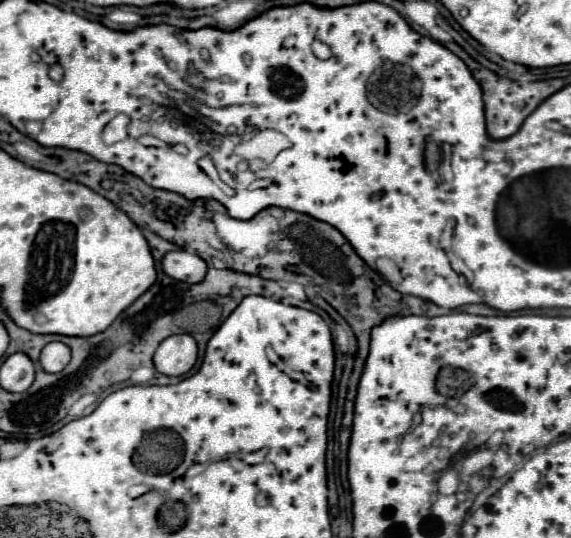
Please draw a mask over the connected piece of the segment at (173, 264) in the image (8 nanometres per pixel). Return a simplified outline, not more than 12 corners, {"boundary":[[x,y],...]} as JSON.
{"boundary":[[193,252],[163,256],[165,274],[197,284],[207,264]]}

